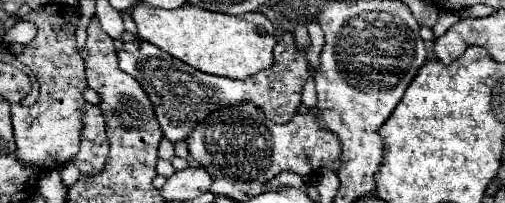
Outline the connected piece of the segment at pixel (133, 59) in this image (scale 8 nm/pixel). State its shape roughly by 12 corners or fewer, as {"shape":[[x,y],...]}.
{"shape":[[292,33],[244,81],[196,71],[144,39],[116,55],[172,143],[252,101],[288,123],[310,77]]}

